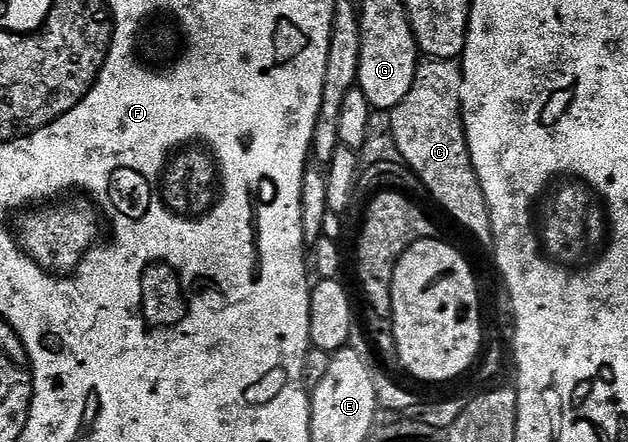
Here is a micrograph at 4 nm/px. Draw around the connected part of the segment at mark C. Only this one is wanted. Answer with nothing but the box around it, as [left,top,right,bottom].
[390,59,492,247]

